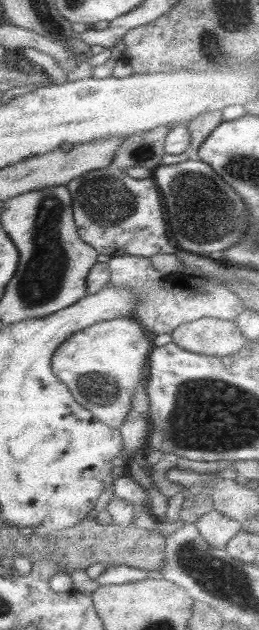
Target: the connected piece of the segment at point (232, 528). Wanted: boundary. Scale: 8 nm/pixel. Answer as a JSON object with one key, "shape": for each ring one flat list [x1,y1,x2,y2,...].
{"shape":[[212,509,204,513,195,523,200,537,211,547,223,549,226,542,241,529,241,524,223,517]]}

